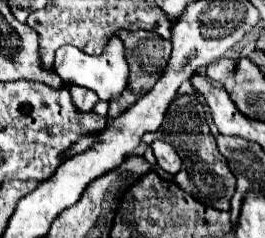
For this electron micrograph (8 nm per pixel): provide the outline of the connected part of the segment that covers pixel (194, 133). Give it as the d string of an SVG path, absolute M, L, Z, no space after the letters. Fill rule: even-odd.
M181 95L177 101L173 101L159 131L145 135L147 143L151 143L155 137L171 143L183 161L179 173L173 175L173 181L199 203L219 211L229 211L229 201L235 193L235 175L229 171L223 155L215 149L215 137L209 133L201 101L191 95Z

